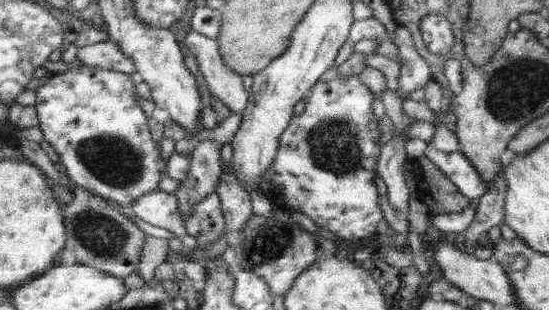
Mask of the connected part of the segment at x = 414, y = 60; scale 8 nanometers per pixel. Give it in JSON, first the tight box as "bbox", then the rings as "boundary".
{"bbox":[393,25,430,101],"boundary":[[[399,25],[395,29],[397,37],[393,43],[397,45],[399,52],[399,77],[397,96],[403,101],[404,94],[411,91],[422,89],[429,81],[430,66],[427,61],[419,55],[418,50],[414,47],[413,37],[410,30]]]}

